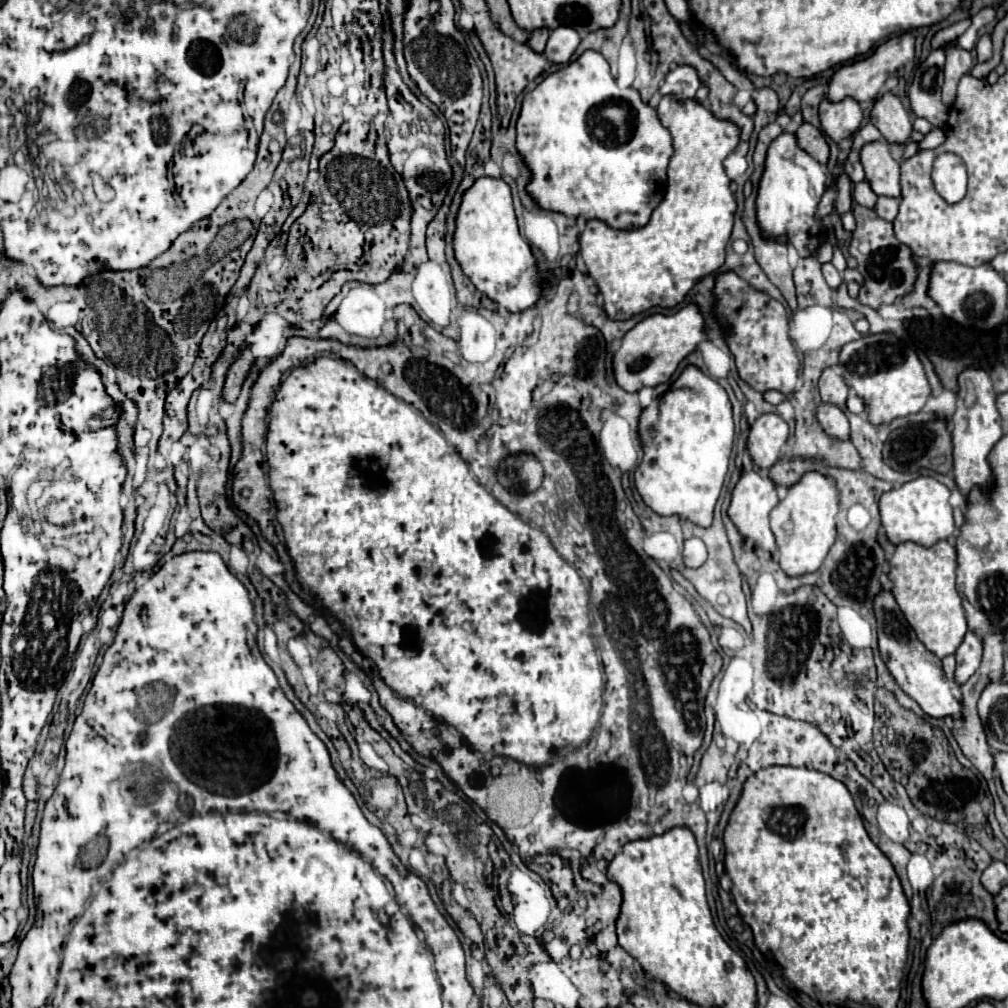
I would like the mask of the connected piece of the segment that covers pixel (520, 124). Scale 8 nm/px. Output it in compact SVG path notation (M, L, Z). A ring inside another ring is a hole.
M587 50L577 60L569 62L565 68L549 74L533 92L525 94L521 114L519 114L519 120L517 120L517 150L525 158L525 162L529 164L529 168L533 172L533 178L531 178L527 190L537 200L537 204L541 208L561 212L565 216L575 216L575 218L577 216L583 216L587 220L597 218L597 220L603 220L605 224L609 224L613 228L641 228L641 226L645 226L649 222L655 206L665 196L665 180L667 180L665 170L669 166L669 158L673 156L673 138L671 138L669 130L665 126L661 126L661 120L657 118L657 110L651 108L649 104L645 104L637 90L629 90L629 88L621 90L617 86L615 78L611 76L607 60L599 52Z

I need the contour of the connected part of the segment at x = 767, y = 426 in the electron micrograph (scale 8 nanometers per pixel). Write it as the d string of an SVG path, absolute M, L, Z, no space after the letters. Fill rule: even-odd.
M779 414L759 416L753 422L747 438L747 448L753 462L759 468L769 470L781 458L781 448L785 446L787 438L789 438L789 426Z

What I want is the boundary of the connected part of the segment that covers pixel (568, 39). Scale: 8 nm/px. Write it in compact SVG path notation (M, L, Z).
M561 26L549 34L545 56L555 64L567 64L571 60L573 52L577 50L579 42L581 42L581 38L579 38L577 30L569 28L569 26Z

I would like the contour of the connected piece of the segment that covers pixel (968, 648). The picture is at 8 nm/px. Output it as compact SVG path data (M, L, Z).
M967 632L963 644L955 652L955 658L957 658L955 678L959 684L965 684L969 680L969 676L973 676L981 664L981 658L983 658L981 638L977 638L977 634L973 634L973 632Z

